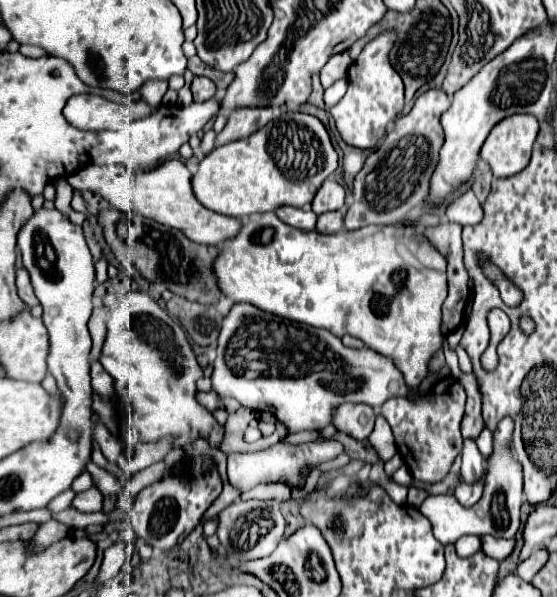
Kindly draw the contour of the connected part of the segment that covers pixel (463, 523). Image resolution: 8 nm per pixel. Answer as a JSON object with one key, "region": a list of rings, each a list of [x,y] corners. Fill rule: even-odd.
{"region":[[[505,416],[497,430],[493,432],[493,454],[487,460],[489,472],[485,478],[485,490],[481,500],[471,506],[463,508],[453,494],[441,494],[441,496],[427,496],[421,504],[421,514],[429,518],[433,524],[433,534],[441,544],[453,544],[461,536],[473,534],[473,536],[495,536],[495,538],[513,538],[519,530],[519,510],[523,504],[523,474],[521,464],[513,460],[511,450],[511,432],[513,432],[513,420]]]}

